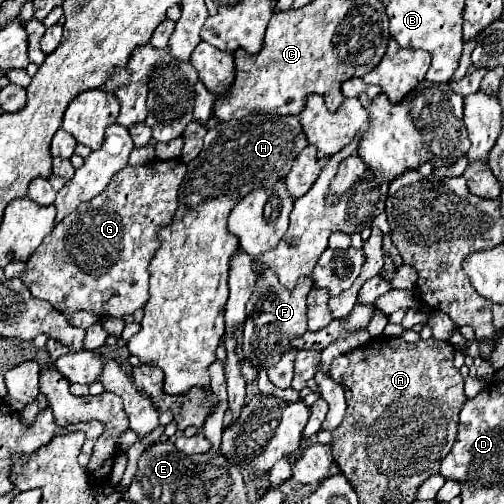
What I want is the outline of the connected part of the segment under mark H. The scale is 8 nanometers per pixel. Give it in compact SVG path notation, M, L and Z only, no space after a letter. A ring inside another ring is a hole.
M249 114L241 120L219 122L205 134L205 146L201 156L187 164L189 172L179 190L179 208L169 226L159 232L161 248L149 264L151 286L149 302L145 304L145 316L141 320L141 330L127 342L127 348L141 364L159 366L165 372L165 394L187 394L193 386L209 392L209 366L217 360L215 350L221 344L225 332L225 302L229 296L227 276L229 260L239 248L237 236L227 232L227 218L233 206L253 192L255 188L267 188L287 176L295 156L307 146L303 128L297 116L271 116L271 114Z

